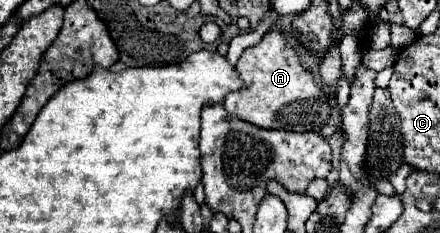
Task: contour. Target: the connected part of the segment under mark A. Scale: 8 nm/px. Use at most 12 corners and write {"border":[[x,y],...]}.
{"border":[[283,30],[243,52],[223,106],[259,128],[309,132],[337,98]]}

